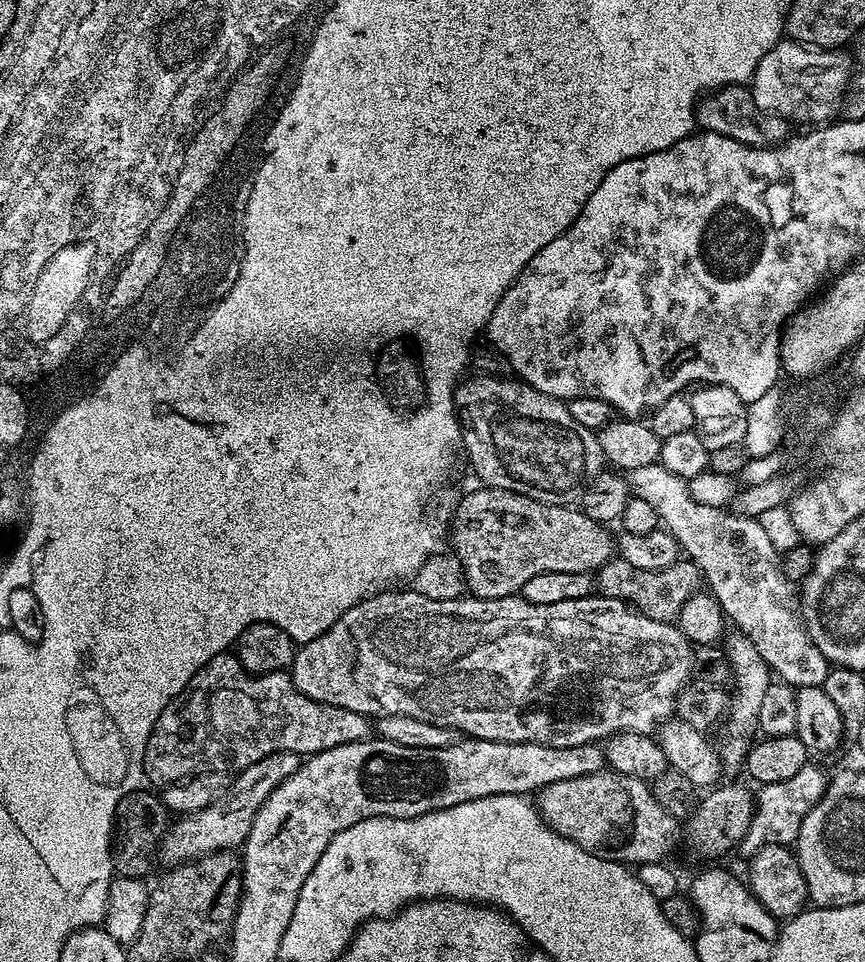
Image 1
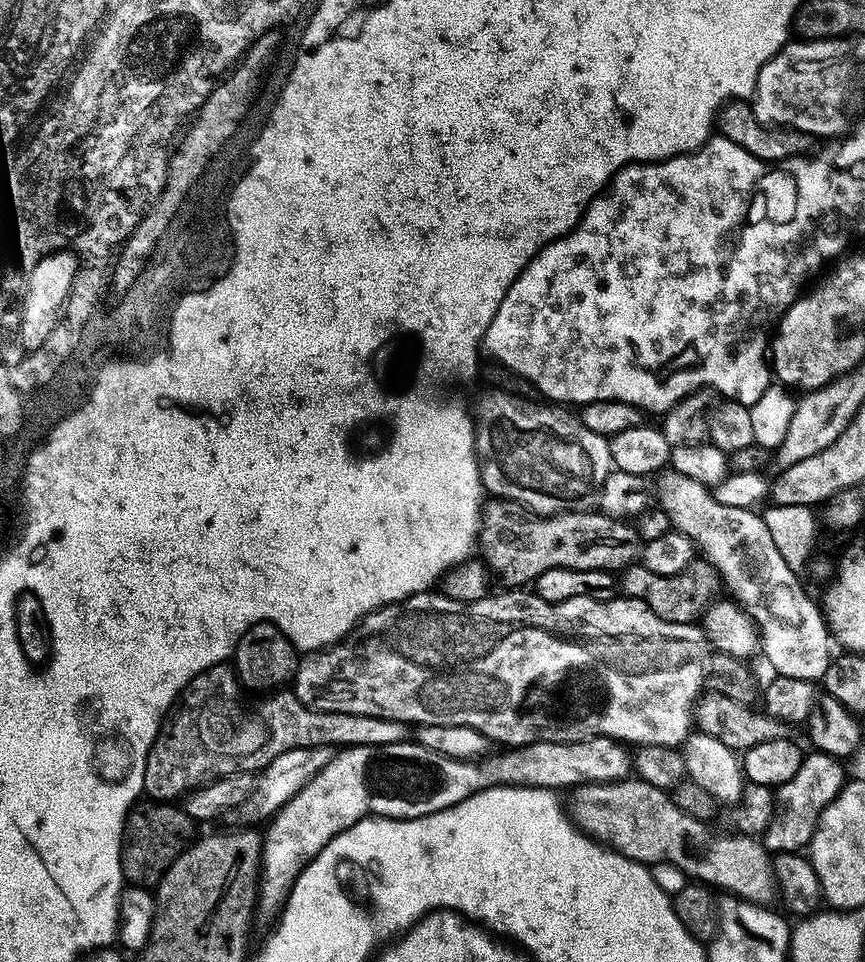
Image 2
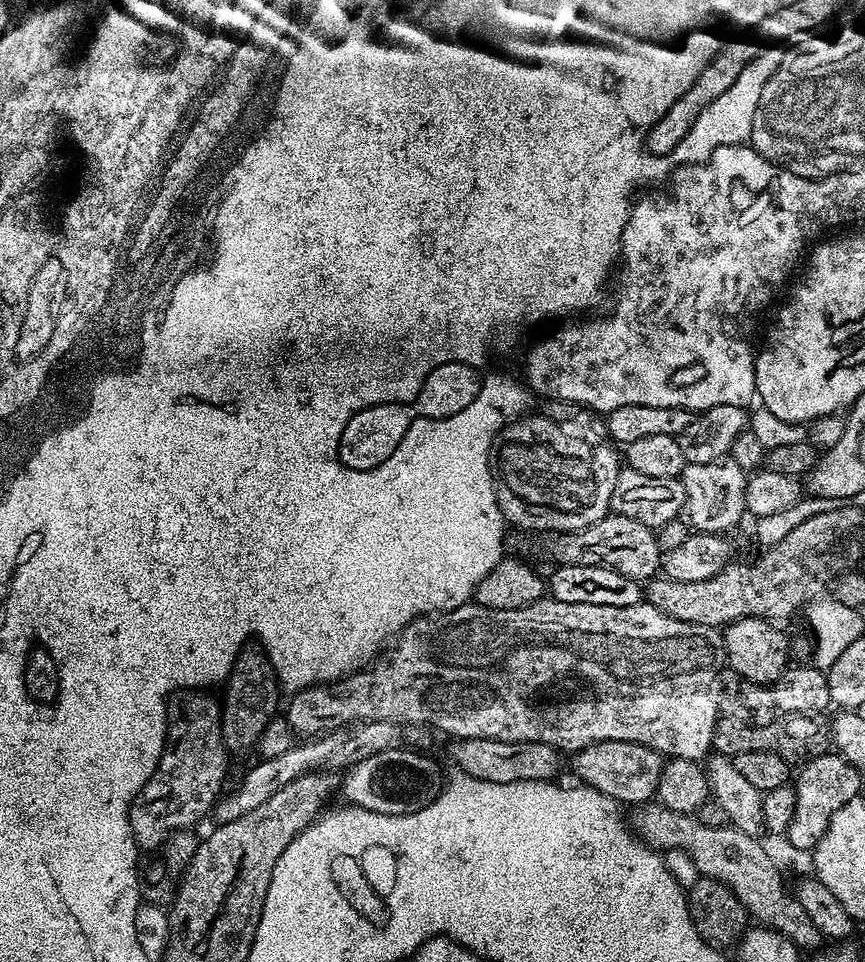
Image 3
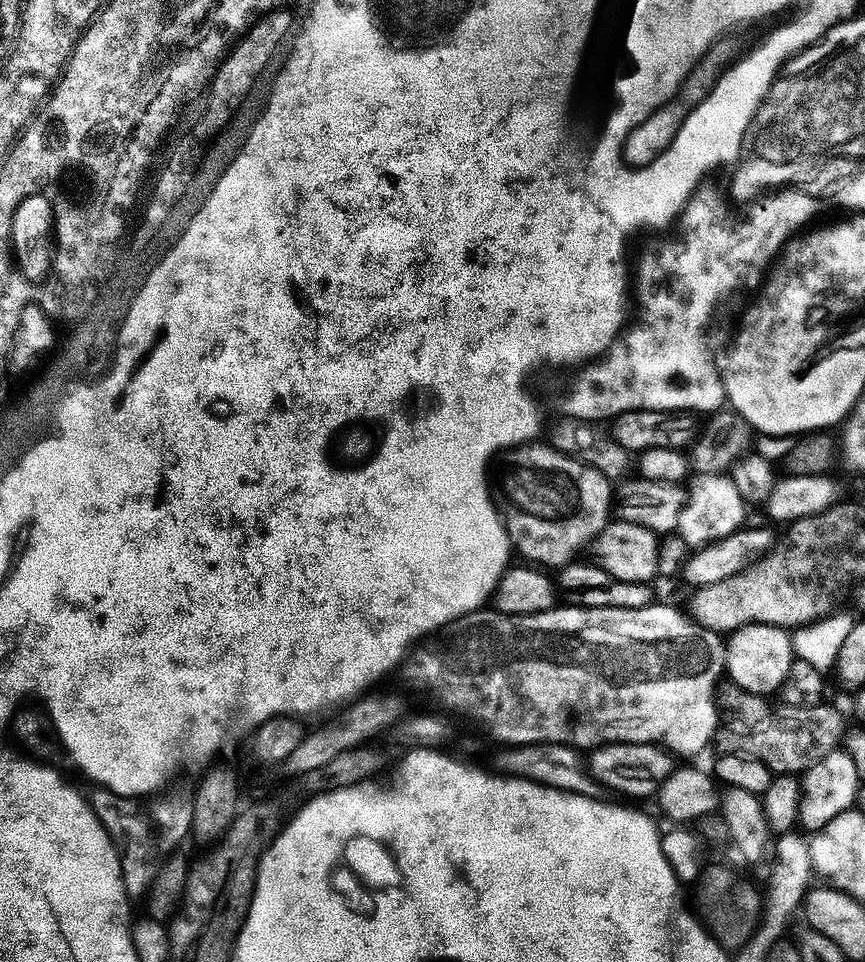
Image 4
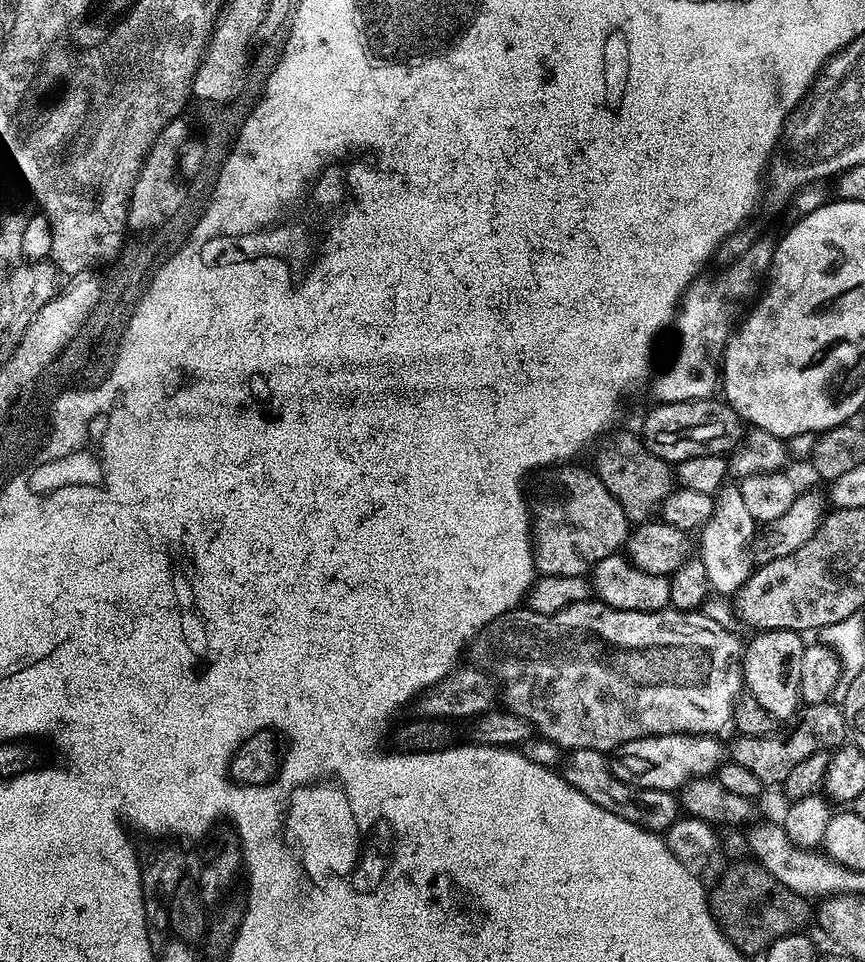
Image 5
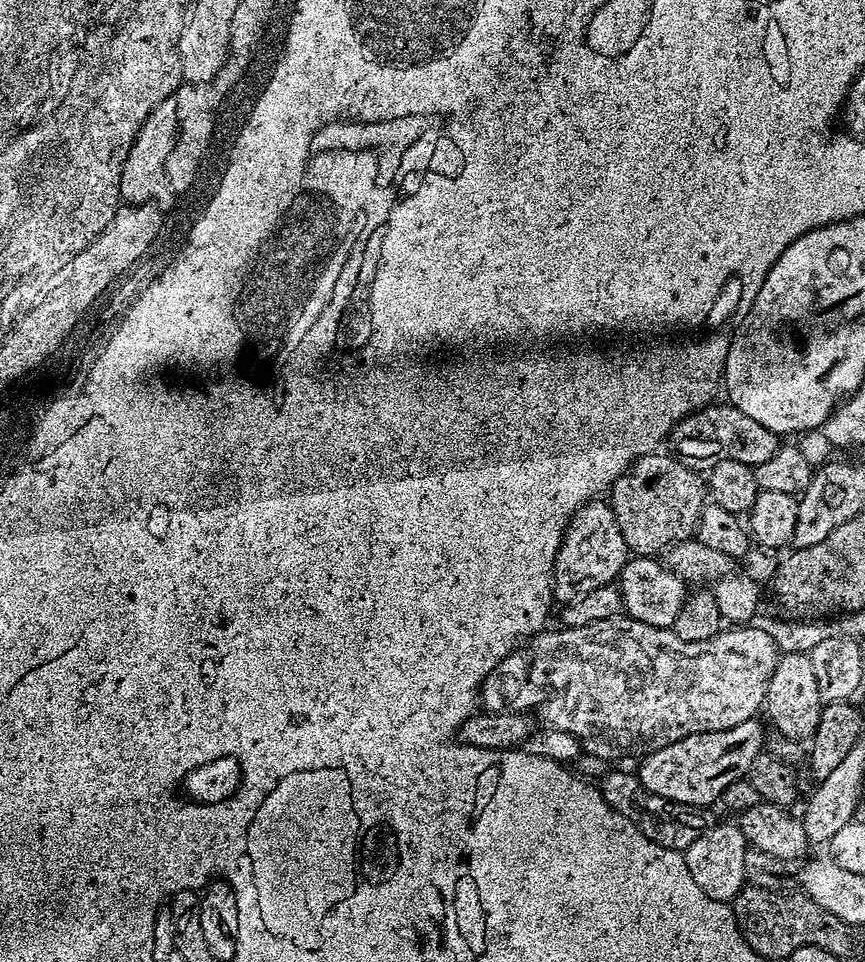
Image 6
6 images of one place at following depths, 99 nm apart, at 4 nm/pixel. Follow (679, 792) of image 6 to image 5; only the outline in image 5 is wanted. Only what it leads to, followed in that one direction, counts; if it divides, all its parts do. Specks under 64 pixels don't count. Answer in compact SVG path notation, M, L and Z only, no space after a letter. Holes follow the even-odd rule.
M715 735L710 736L647 736L626 742L611 753L612 773L622 782L636 788L653 788L675 793L691 780L703 780L719 773L726 760L726 748Z

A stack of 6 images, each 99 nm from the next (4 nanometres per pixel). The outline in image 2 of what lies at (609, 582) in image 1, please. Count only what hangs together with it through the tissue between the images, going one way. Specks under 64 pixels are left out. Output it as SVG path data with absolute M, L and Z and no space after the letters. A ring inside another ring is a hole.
M703 558L693 559L678 574L669 576L654 574L643 563L637 562L623 569L618 584L623 595L631 596L634 600L644 600L649 610L658 614L658 618L675 624L697 623L722 592L722 581L716 573L716 567Z

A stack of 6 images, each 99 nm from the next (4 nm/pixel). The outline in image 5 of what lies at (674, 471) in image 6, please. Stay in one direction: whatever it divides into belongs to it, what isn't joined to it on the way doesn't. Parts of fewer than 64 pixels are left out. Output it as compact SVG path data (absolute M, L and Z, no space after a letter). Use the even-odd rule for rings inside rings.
M619 430L613 431L611 435L599 445L599 448L600 453L596 456L594 471L596 476L600 479L601 485L620 503L622 510L633 525L639 526L651 521L653 519L652 511L654 511L655 508L657 511L674 491L673 465L669 464L667 460L658 458L653 454L653 452L645 446L643 439L641 439L639 435L631 436L628 432L619 432Z

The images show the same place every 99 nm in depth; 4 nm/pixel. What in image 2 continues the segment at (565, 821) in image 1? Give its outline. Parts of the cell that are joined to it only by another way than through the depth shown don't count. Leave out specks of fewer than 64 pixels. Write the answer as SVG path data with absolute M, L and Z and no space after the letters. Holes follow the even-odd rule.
M639 778L616 781L613 784L582 784L571 793L570 816L576 826L593 839L621 852L626 858L640 864L653 865L668 860L684 872L691 874L699 883L725 888L725 893L738 900L749 900L751 904L771 905L778 896L776 875L772 869L772 856L755 836L737 834L735 831L711 832L709 825L698 818L690 818L676 805L675 799L665 789L650 786L650 782Z

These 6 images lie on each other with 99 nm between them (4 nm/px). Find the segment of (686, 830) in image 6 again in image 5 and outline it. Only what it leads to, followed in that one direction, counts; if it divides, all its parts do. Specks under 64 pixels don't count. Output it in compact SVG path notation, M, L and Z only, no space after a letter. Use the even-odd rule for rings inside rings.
M577 748L569 756L572 757L569 758L568 765L562 768L565 782L582 794L586 794L590 802L602 806L602 810L610 810L610 814L626 822L634 822L639 828L645 828L647 832L657 834L667 833L668 828L676 823L681 815L679 799L673 793L653 788L636 788L633 784L622 782L612 773L612 765L605 753Z

